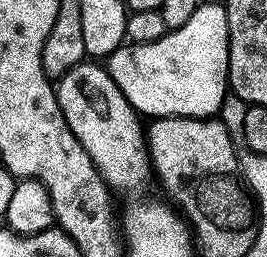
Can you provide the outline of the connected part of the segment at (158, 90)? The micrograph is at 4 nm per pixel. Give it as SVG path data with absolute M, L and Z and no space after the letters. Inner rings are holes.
M183 33L167 38L153 49L142 50L129 45L119 45L101 56L100 70L116 86L123 89L146 87L151 83L150 99L154 102L155 116L175 115L177 111L202 113L222 95L227 86L229 34L194 35ZM150 71L150 79L146 76Z

